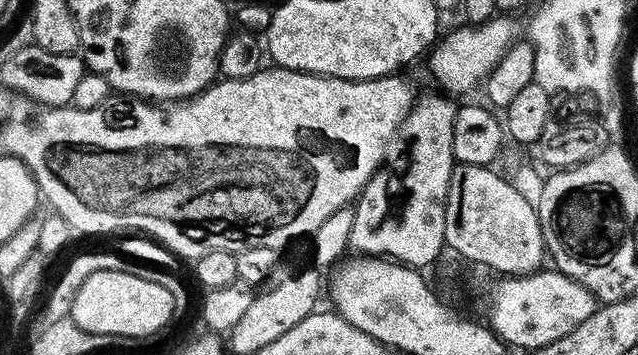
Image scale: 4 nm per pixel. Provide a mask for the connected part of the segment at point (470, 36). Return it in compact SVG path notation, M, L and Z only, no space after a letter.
M496 16L487 22L466 24L452 34L444 33L429 54L431 74L439 85L436 87L442 88L448 95L460 96L469 93L478 82L480 85L486 80L507 55L507 49L520 37L519 26L511 18L514 17Z

